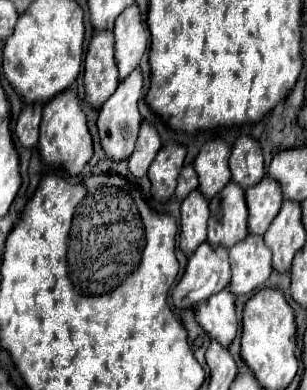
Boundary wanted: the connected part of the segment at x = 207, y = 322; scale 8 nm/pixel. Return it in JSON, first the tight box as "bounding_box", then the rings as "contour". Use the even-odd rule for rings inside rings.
{"bounding_box":[196,287,238,347],"contour":[[[226,287],[196,307],[196,321],[212,339],[222,343],[222,347],[228,347],[238,331],[234,299],[236,297]]]}

